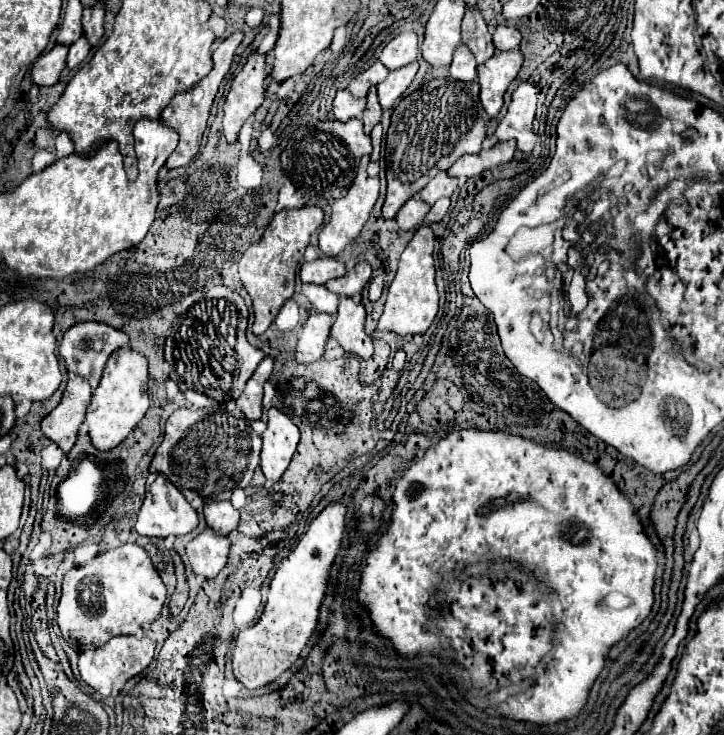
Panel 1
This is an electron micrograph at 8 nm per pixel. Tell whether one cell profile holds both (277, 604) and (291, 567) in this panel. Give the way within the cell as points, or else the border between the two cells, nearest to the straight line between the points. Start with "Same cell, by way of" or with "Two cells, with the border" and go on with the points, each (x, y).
Same cell, by way of (281, 600)

